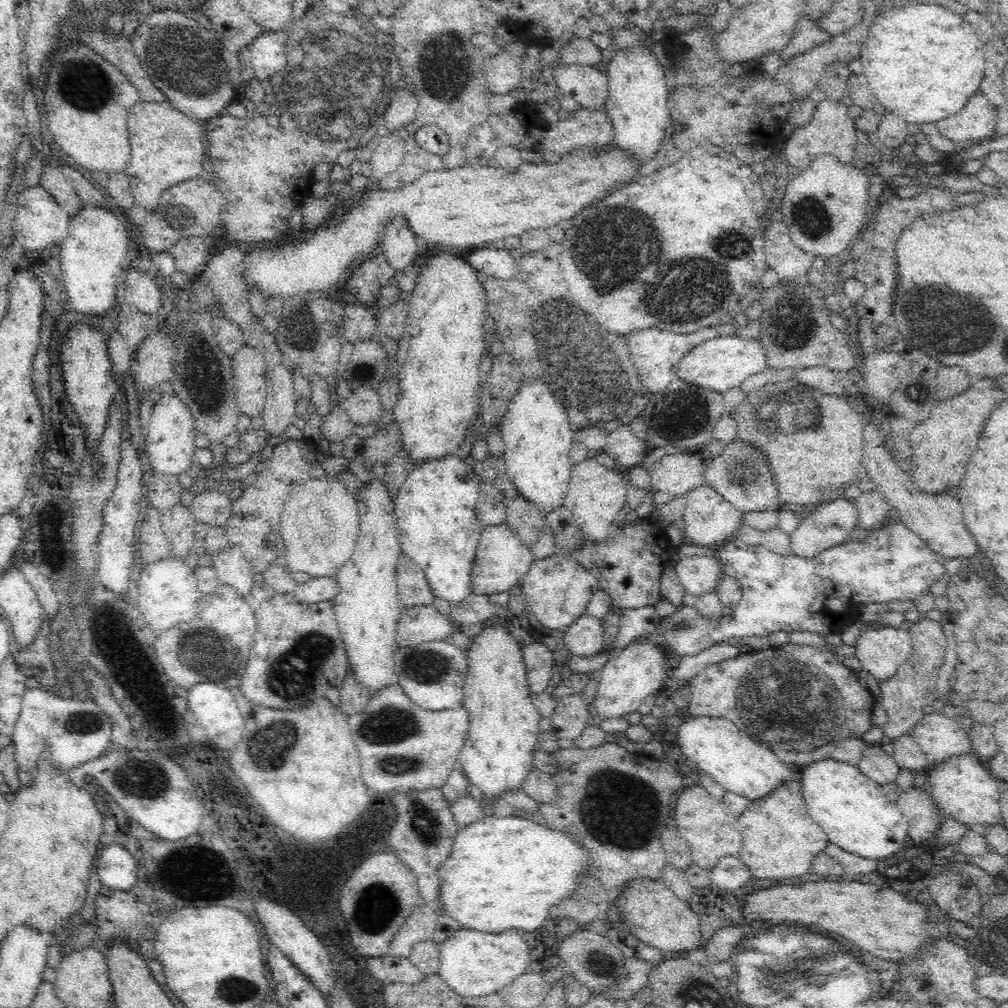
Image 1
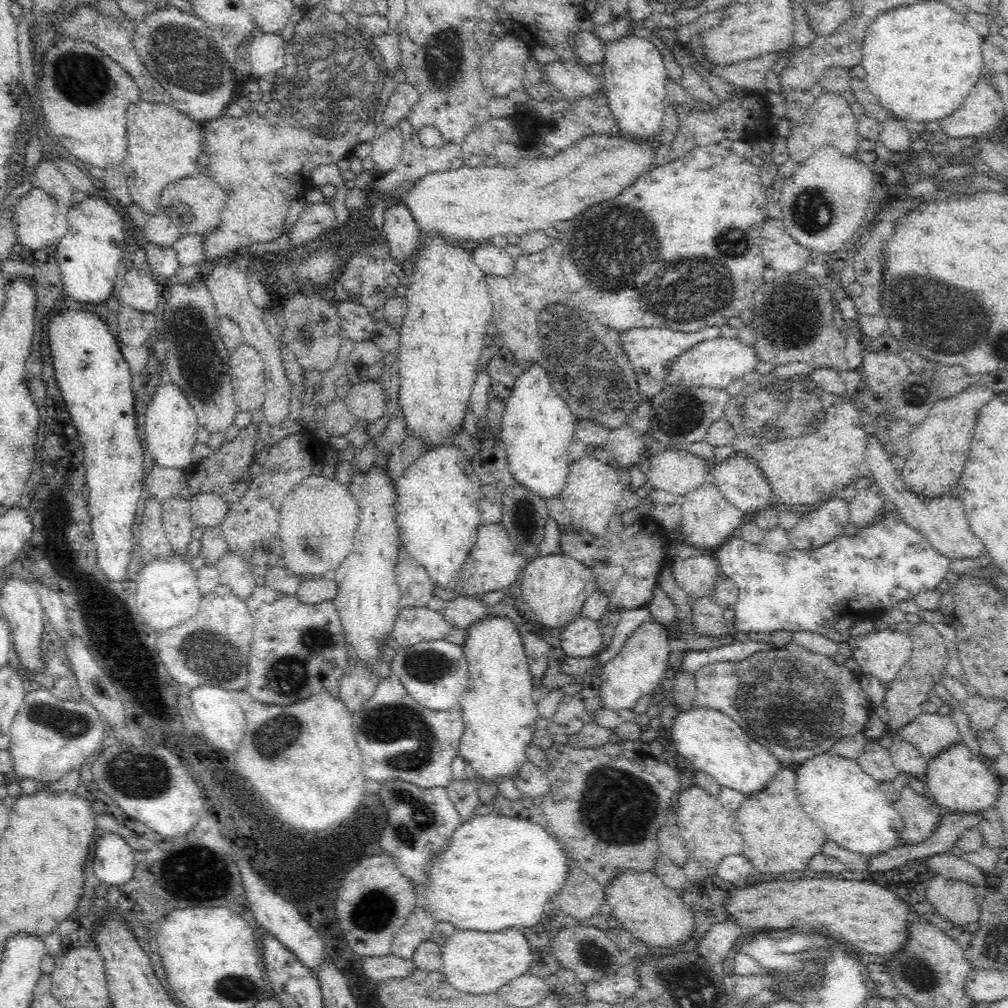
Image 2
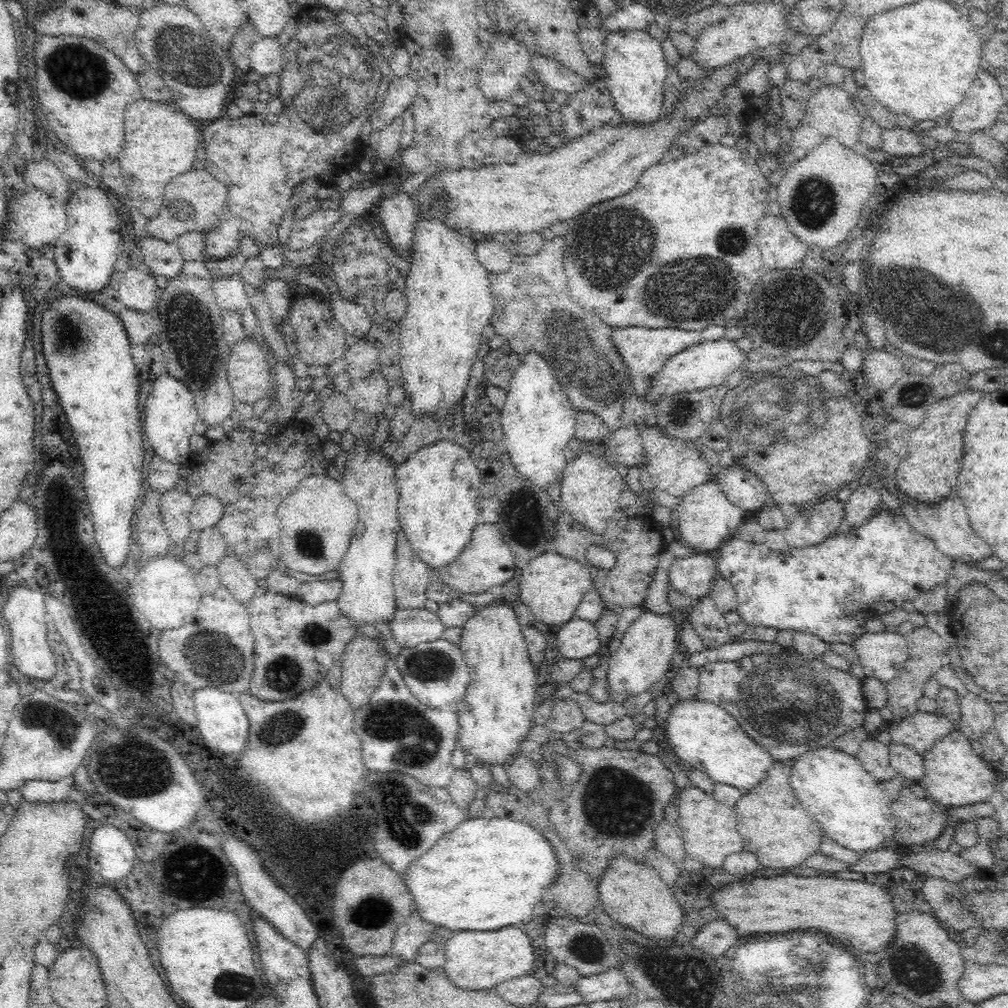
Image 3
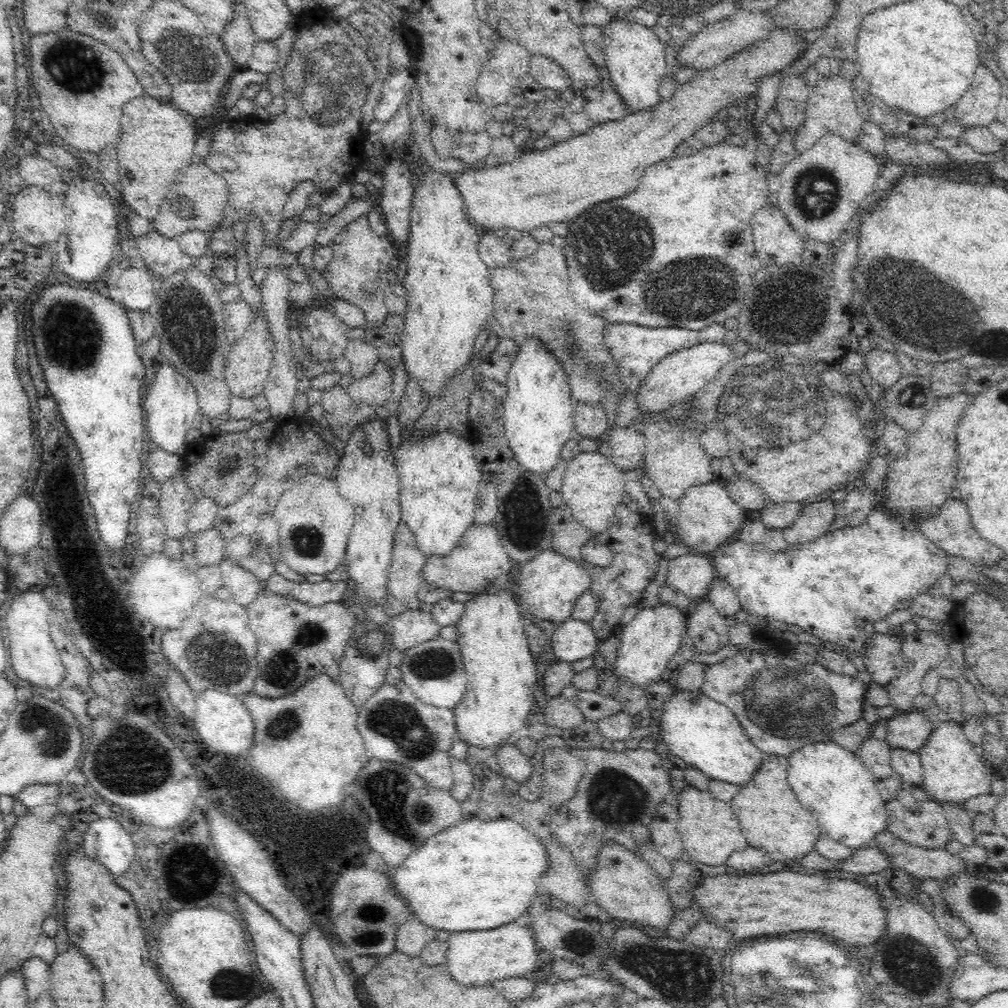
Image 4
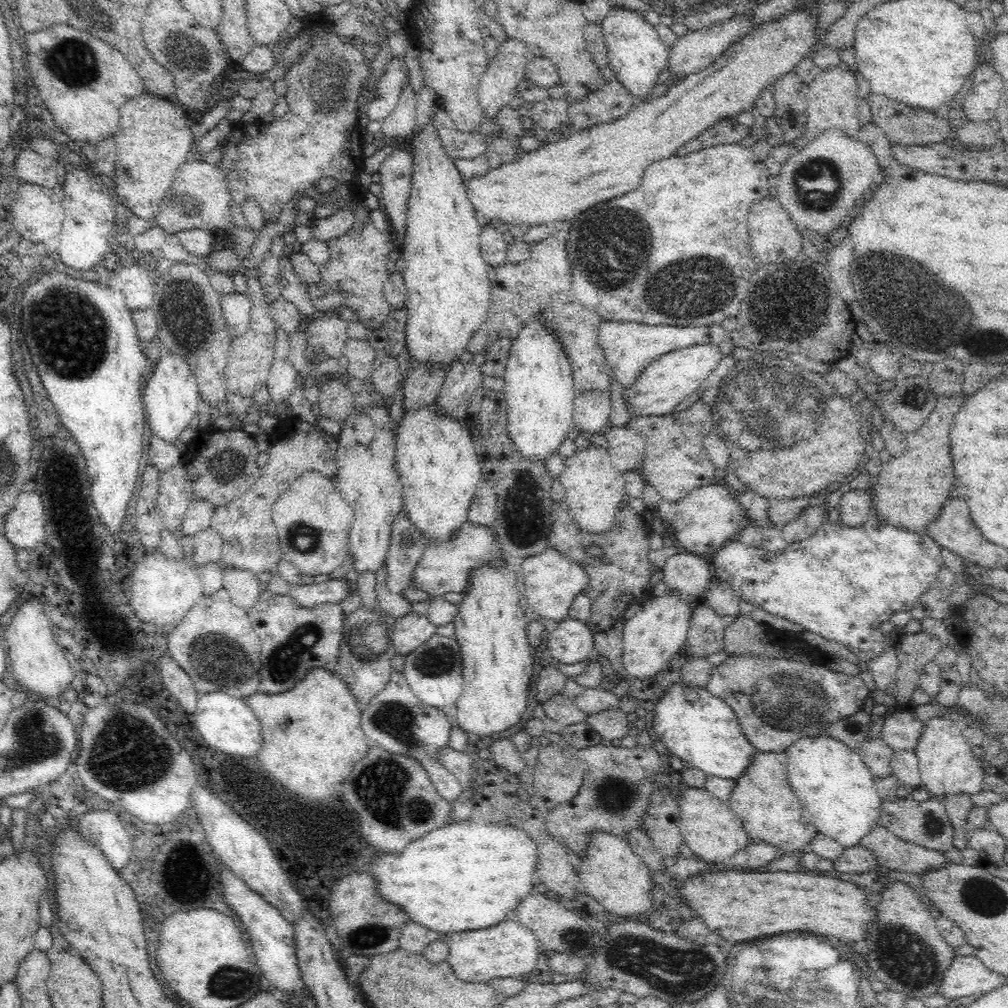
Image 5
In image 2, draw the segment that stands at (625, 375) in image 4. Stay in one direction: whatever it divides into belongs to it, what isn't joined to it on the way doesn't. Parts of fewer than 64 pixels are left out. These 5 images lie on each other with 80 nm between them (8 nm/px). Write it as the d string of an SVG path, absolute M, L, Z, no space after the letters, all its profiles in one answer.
M716 325L701 328L698 332L682 332L669 328L631 328L620 333L621 347L626 351L628 360L636 373L640 386L640 395L648 399L666 388L670 365L689 348L705 340L720 337L720 329Z

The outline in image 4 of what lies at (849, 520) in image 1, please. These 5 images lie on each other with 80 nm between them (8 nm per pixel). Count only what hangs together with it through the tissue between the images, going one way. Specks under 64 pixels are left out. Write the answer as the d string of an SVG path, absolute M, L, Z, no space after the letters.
M832 499L804 505L795 522L783 530L785 541L789 545L804 544L832 532L838 509L839 504Z

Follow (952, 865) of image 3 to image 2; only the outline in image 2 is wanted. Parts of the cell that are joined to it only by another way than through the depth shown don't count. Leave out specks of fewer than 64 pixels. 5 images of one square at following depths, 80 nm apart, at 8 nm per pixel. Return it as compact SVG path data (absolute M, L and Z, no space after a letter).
M951 852L924 857L920 862L927 864L937 875L964 881L976 887L988 888L986 874L980 868L969 864L962 858L953 856Z

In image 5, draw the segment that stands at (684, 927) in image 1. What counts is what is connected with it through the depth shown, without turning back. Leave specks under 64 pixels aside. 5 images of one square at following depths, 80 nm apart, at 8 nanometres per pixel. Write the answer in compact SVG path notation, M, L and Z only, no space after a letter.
M594 831L589 836L586 858L575 860L582 892L598 901L598 904L613 915L625 916L627 919L636 915L649 917L660 907L654 903L653 872L626 840L606 832Z

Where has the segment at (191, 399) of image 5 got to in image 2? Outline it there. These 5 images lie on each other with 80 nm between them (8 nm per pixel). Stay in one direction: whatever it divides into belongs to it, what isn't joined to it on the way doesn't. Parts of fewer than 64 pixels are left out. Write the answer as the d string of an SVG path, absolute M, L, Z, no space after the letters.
M167 379L158 386L146 410L146 427L144 448L153 459L154 464L170 469L190 469L191 456L195 446L198 420L194 410L189 406L186 396Z

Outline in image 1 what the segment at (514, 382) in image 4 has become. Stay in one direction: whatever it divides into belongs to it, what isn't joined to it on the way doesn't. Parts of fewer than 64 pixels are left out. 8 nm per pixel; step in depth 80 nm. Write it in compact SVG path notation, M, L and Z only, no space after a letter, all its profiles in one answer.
M542 380L523 381L522 388L510 402L510 406L500 423L503 444L506 448L504 460L507 464L507 473L518 495L530 501L539 514L552 514L553 510L563 506L563 500L569 487L571 477L570 460L568 452L574 441L574 430L570 428L569 417L563 405L550 393Z

